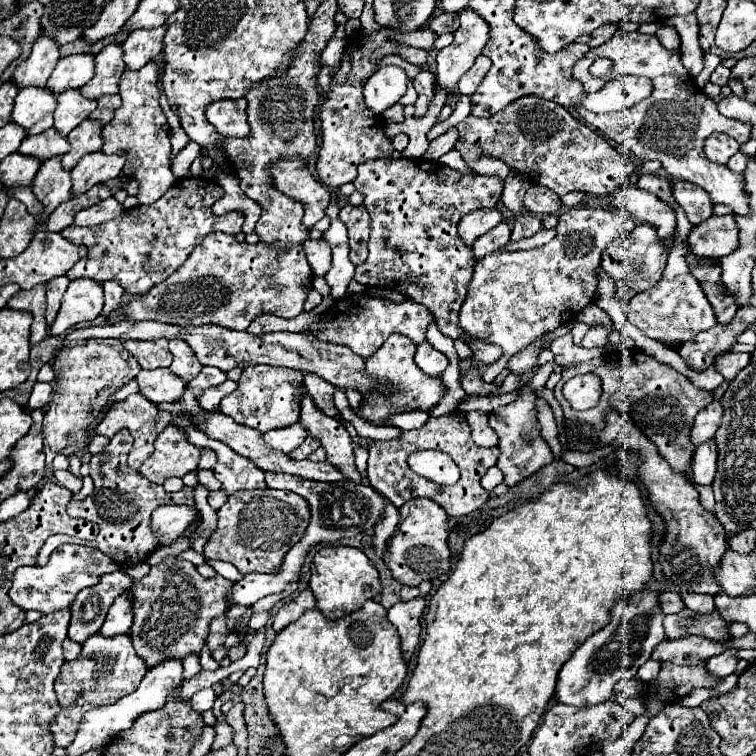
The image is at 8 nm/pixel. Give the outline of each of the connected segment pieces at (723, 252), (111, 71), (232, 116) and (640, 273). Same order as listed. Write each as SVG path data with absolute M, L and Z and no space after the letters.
M711 216L689 234L689 250L701 258L719 260L737 248L737 224L729 216Z
M119 44L105 46L95 56L95 74L93 78L81 88L81 94L89 100L99 100L107 94L117 94L119 78L125 72L123 50Z
M245 98L213 102L207 106L205 116L207 116L209 124L213 124L221 136L233 136L233 138L249 136L247 100Z
M639 224L633 232L629 232L627 236L621 236L617 240L613 240L603 256L601 256L601 268L615 280L625 280L627 286L643 292L651 286L655 286L665 270L667 264L667 252L663 248L663 242L659 240L655 228L651 224Z

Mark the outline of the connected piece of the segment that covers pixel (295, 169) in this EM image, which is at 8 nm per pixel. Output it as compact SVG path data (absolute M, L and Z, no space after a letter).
M299 156L281 158L273 162L271 176L283 194L303 204L305 208L303 224L311 230L313 224L325 216L325 208L331 200L331 192L313 178L313 174L307 170L305 160Z

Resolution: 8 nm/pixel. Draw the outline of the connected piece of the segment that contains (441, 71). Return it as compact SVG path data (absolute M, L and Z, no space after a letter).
M459 12L459 18L461 26L455 32L453 44L437 54L437 86L445 90L455 88L489 40L489 26L477 12Z

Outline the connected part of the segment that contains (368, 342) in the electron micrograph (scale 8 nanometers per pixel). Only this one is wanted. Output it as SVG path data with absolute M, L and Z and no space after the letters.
M363 292L363 294L347 294L343 300L335 300L335 306L333 306L335 310L331 308L325 314L317 316L305 328L305 332L317 332L321 340L349 346L355 354L365 356L365 358L375 354L391 334L403 334L409 340L413 340L413 344L421 344L425 340L427 326L433 318L425 306L413 300L405 300L397 304L391 300L381 300L381 298L371 300L371 298L373 296L369 296L369 292Z

